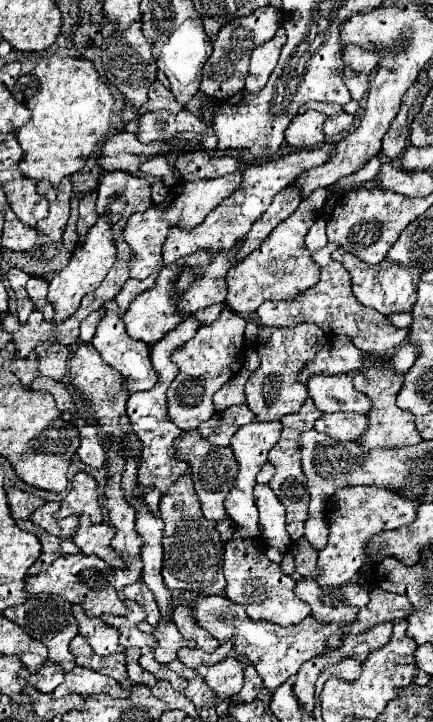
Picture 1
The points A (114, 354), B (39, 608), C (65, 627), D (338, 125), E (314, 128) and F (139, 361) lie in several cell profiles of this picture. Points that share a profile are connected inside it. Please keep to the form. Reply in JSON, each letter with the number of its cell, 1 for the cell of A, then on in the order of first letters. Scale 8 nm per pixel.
{"A":1,"B":2,"C":2,"D":3,"E":4,"F":1}

